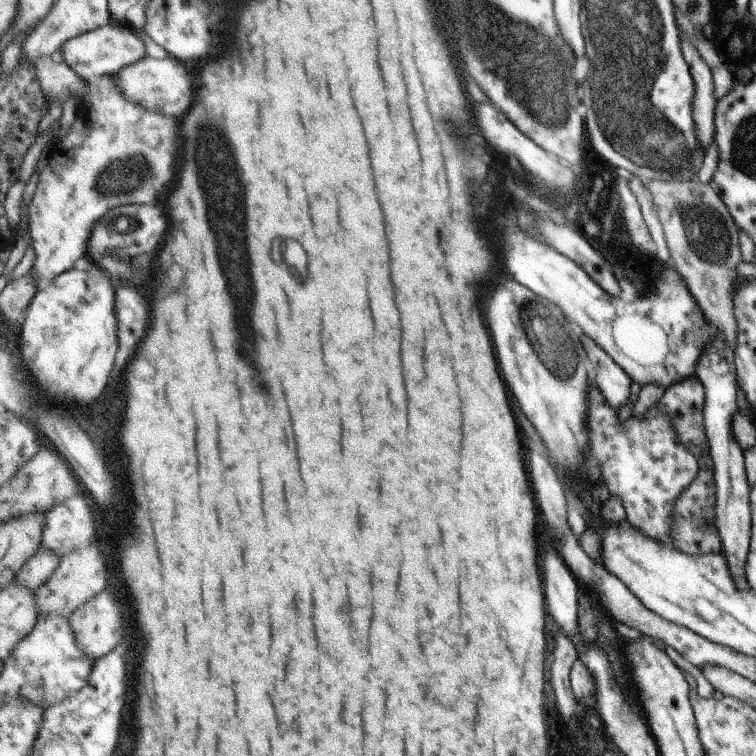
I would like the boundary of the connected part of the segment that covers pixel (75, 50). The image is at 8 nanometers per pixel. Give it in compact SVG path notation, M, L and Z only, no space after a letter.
M112 22L95 31L74 37L67 41L62 50L64 62L90 83L101 76L117 75L123 68L131 67L147 55L146 44L136 36L134 26L126 26L120 22Z

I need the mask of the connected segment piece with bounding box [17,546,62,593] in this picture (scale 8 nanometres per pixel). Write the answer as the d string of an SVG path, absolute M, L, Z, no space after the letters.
M42 546L36 556L24 565L20 577L17 578L18 582L37 593L55 575L61 559L56 553Z

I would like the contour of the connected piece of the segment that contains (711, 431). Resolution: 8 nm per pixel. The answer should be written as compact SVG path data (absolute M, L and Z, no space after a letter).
M715 329L715 340L705 347L705 354L699 364L700 380L705 384L705 433L709 440L709 453L715 466L716 496L716 526L722 540L722 554L730 566L731 577L739 589L748 590L747 560L749 556L748 542L750 540L750 488L746 482L744 456L742 448L736 442L731 431L731 416L736 412L736 368L734 368L734 350Z

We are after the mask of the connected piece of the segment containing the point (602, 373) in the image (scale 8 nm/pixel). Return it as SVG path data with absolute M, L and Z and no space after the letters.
M584 334L582 343L597 372L594 383L603 391L606 400L618 410L630 404L633 378L594 340L594 337Z

